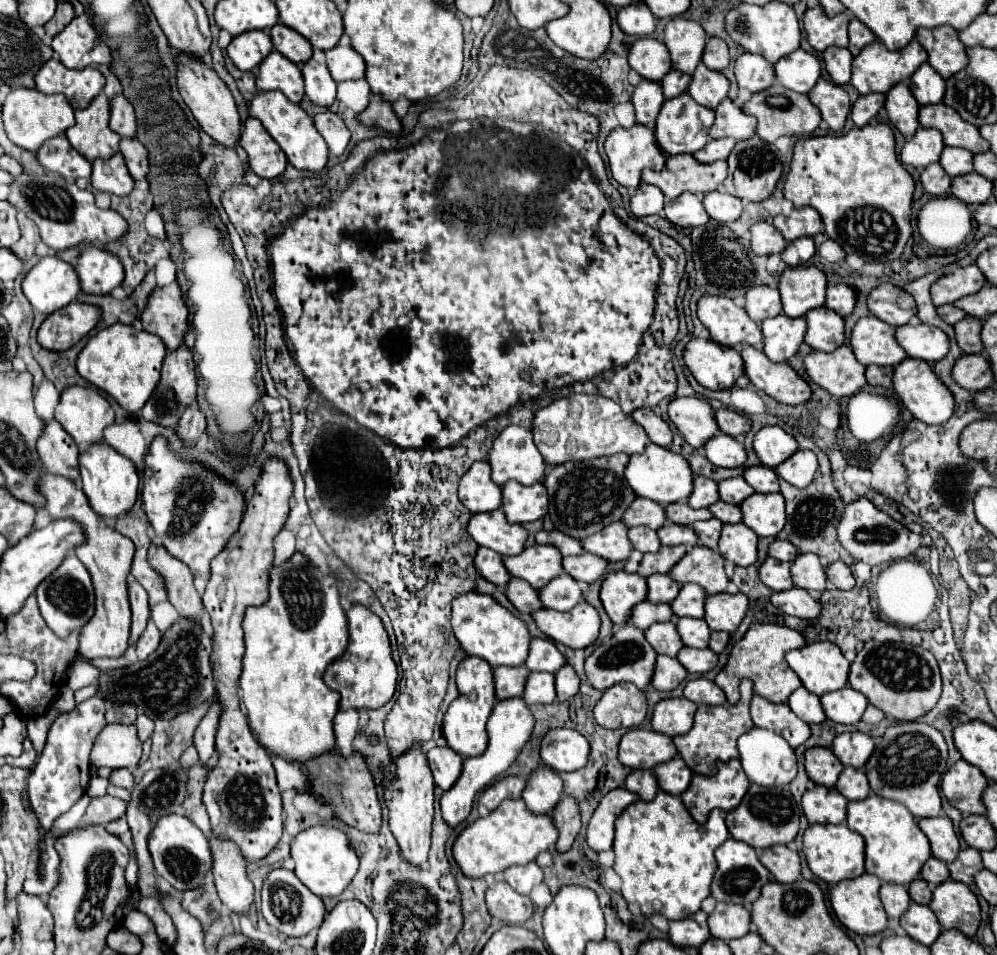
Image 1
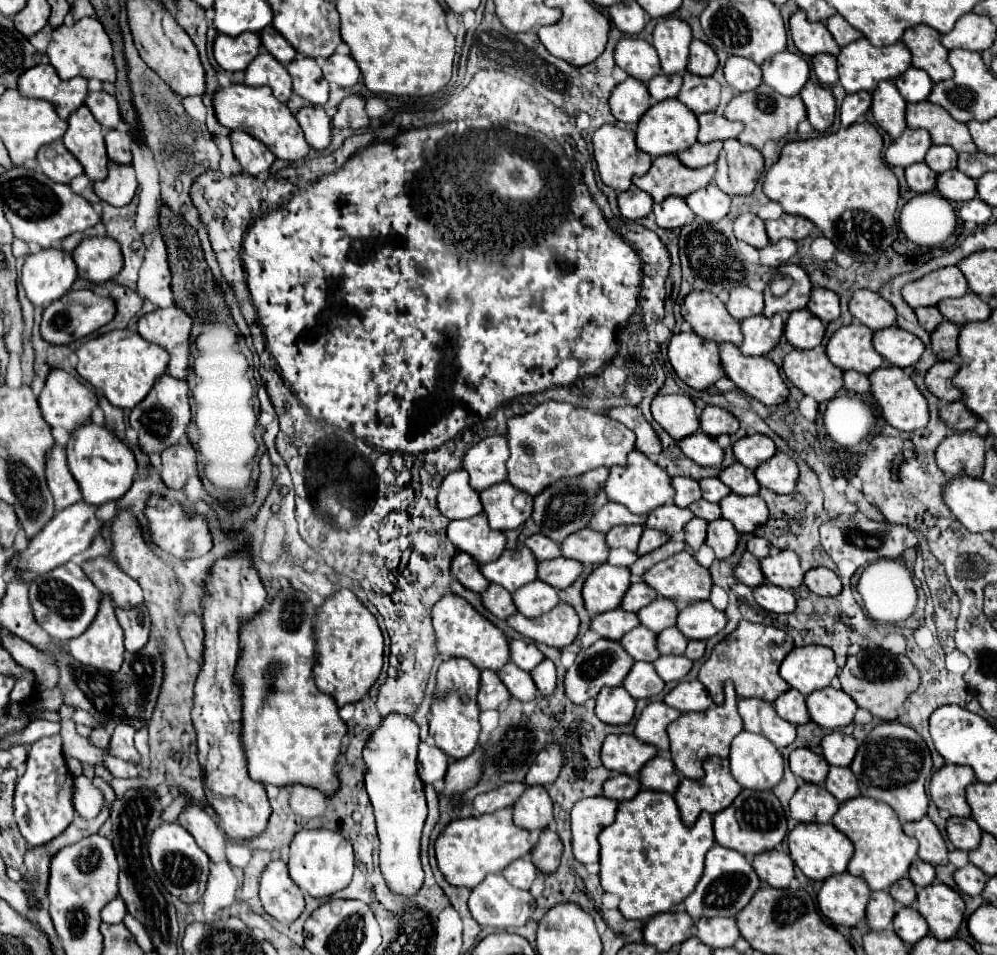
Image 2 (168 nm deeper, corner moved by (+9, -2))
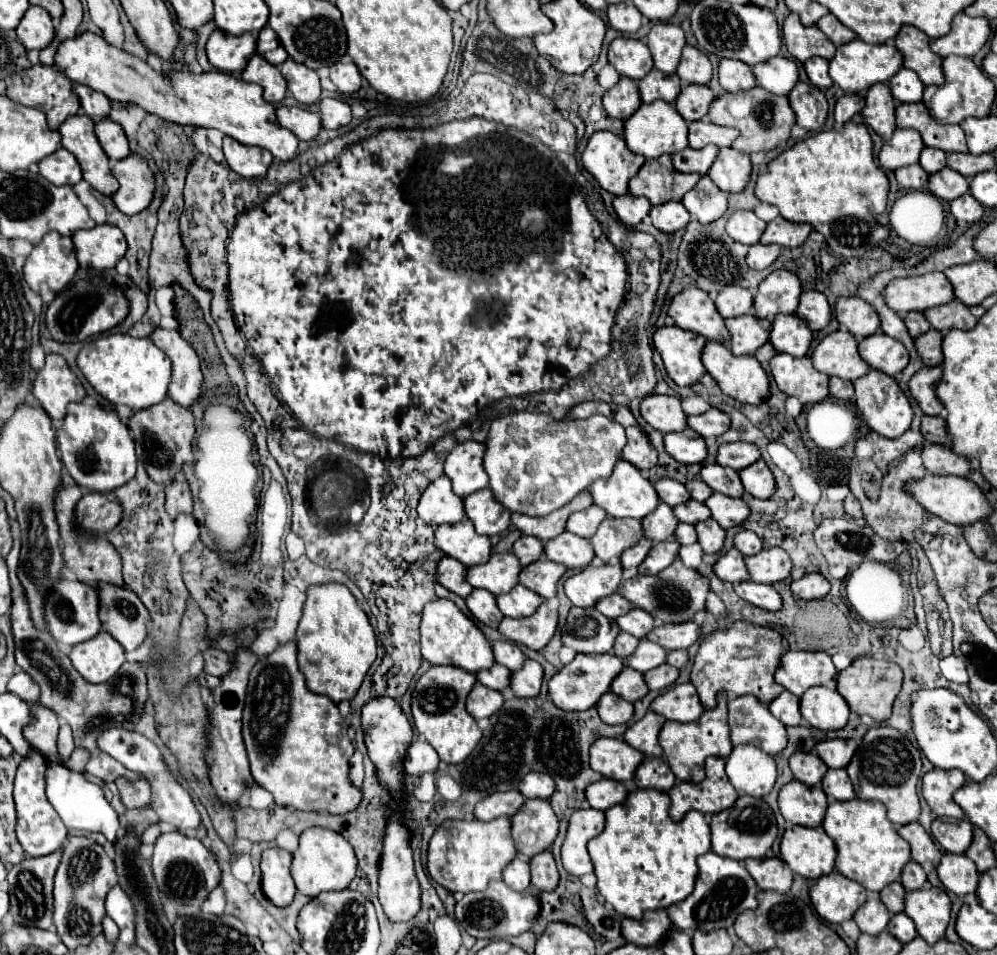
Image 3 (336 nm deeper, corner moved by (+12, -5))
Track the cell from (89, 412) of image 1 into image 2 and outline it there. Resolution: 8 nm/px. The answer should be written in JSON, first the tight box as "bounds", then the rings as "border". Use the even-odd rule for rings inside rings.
{"bounds":[39,369,97,433],"border":[[[53,369],[39,395],[39,407],[43,419],[51,427],[63,427],[73,433],[81,423],[89,423],[91,413],[97,407],[97,397],[73,375]]]}

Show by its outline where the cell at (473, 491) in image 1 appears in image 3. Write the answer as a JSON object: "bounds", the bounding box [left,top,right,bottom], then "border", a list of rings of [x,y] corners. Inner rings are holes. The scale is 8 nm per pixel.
{"bounds":[418,476,466,526],"border":[[[440,476],[436,478],[420,496],[418,502],[418,516],[430,524],[430,526],[440,526],[440,524],[456,524],[466,518],[462,498],[458,498],[452,492],[450,480]]]}

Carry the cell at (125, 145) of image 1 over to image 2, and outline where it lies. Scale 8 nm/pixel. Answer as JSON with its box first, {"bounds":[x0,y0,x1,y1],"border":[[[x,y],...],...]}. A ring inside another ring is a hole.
{"bounds":[105,129,133,165],"border":[[[113,129],[105,135],[105,143],[107,143],[107,155],[111,161],[117,161],[121,165],[131,165],[131,157],[133,157],[131,137],[127,133]]]}

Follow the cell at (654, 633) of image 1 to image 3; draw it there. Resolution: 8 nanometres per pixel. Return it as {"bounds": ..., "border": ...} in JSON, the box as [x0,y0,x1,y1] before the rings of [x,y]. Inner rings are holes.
{"bounds":[614,632,640,658],"border":[[[620,632],[620,634],[616,636],[616,640],[614,640],[614,654],[616,654],[618,658],[626,658],[626,656],[630,656],[630,654],[636,650],[638,642],[640,642],[638,638],[634,638],[634,636],[626,634],[626,632]]]}

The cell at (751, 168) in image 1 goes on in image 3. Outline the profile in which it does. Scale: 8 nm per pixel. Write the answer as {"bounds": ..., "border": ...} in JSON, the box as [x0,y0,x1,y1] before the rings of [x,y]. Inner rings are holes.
{"bounds":[708,148,752,194],"border":[[[722,148],[708,176],[714,180],[714,184],[720,190],[730,194],[730,192],[744,190],[744,186],[750,180],[750,170],[752,170],[752,164],[746,152],[738,152],[734,148]]]}

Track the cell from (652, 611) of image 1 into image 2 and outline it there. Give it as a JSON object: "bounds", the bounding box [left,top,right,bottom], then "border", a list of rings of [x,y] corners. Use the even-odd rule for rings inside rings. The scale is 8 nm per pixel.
{"bounds":[591,607,639,639],"border":[[[621,607],[615,611],[601,613],[591,619],[591,629],[603,635],[605,639],[621,639],[627,631],[631,631],[637,625],[639,625],[637,613],[625,611]]]}

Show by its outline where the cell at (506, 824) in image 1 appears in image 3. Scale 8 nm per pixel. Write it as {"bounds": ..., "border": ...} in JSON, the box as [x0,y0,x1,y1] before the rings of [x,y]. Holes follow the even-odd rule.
{"bounds":[428,818,516,892],"border":[[[496,818],[490,822],[480,820],[446,820],[430,838],[428,844],[428,874],[450,892],[480,892],[486,890],[490,880],[502,880],[502,870],[516,858],[516,848],[510,836],[510,818]]]}

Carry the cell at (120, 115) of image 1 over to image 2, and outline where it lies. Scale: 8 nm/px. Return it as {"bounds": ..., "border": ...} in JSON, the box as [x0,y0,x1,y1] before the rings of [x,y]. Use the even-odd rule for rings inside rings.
{"bounds":[85,91,121,129],"border":[[[93,91],[85,99],[85,105],[91,109],[97,123],[103,125],[105,129],[117,129],[119,127],[121,113],[119,113],[119,103],[113,95],[109,95],[105,91]]]}

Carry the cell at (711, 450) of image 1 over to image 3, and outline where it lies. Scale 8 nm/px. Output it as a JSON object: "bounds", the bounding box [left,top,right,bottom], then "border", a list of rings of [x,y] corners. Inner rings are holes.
{"bounds":[664,428,706,464],"border":[[[686,428],[664,436],[666,452],[680,464],[700,464],[706,458],[706,442],[700,434]]]}

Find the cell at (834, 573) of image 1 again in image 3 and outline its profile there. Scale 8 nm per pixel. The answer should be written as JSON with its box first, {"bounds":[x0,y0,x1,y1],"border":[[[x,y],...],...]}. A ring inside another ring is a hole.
{"bounds":[790,572,830,600],"border":[[[814,572],[792,582],[790,592],[794,594],[794,598],[800,600],[816,600],[816,598],[824,598],[830,592],[830,582],[822,574]]]}

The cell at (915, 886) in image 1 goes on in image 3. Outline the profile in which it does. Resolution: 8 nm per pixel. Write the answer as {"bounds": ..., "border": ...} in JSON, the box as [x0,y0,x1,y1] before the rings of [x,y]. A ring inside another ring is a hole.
{"bounds":[880,882,906,914],"border":[[[892,882],[880,892],[880,900],[892,914],[898,914],[904,910],[904,894],[906,894],[904,886],[900,882]]]}

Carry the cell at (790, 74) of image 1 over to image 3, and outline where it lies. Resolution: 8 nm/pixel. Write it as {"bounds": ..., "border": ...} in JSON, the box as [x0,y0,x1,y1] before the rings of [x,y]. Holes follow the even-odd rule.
{"bounds":[752,56,798,96],"border":[[[774,56],[766,62],[760,62],[752,68],[758,86],[766,88],[772,94],[786,96],[798,82],[798,66],[794,60],[784,56]]]}

